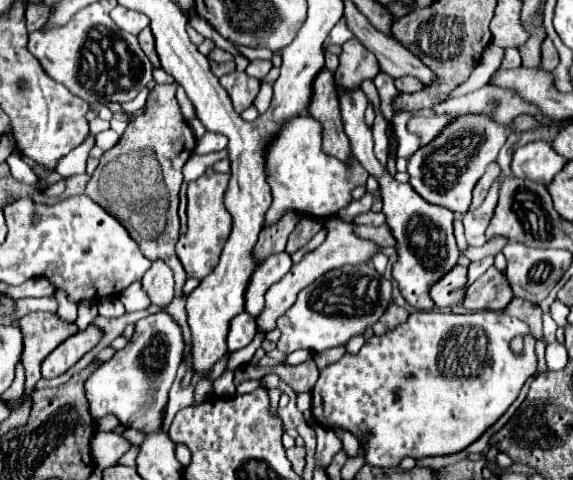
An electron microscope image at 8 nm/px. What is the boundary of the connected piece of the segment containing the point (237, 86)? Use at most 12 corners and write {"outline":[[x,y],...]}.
{"outline":[[230,72],[220,84],[232,94],[238,114],[252,106],[260,80]]}

